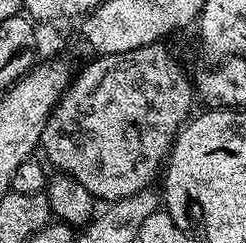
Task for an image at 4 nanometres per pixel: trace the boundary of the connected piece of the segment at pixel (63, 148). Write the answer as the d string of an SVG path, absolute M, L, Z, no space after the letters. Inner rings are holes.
M159 42L140 46L140 50L124 50L124 54L94 58L79 76L77 73L66 85L65 94L58 99L44 126L40 152L45 163L84 186L84 190L94 195L95 201L113 202L147 191L153 185L150 183L154 175L157 172L159 175L164 161L169 157L174 137L191 115L190 103L196 100L191 77L190 80L186 77L185 70L166 46Z

